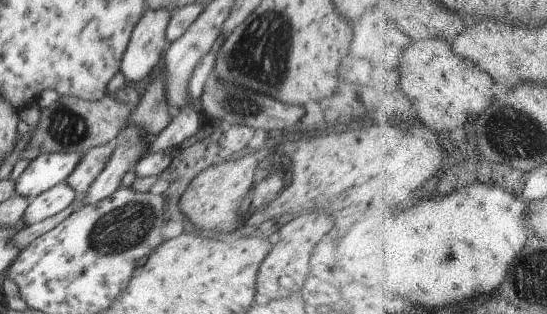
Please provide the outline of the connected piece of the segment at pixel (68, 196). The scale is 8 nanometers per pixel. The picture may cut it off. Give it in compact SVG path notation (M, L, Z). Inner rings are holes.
M67 182L57 184L55 187L40 193L31 201L23 214L21 223L24 225L36 224L53 217L70 206L76 195L76 191Z

